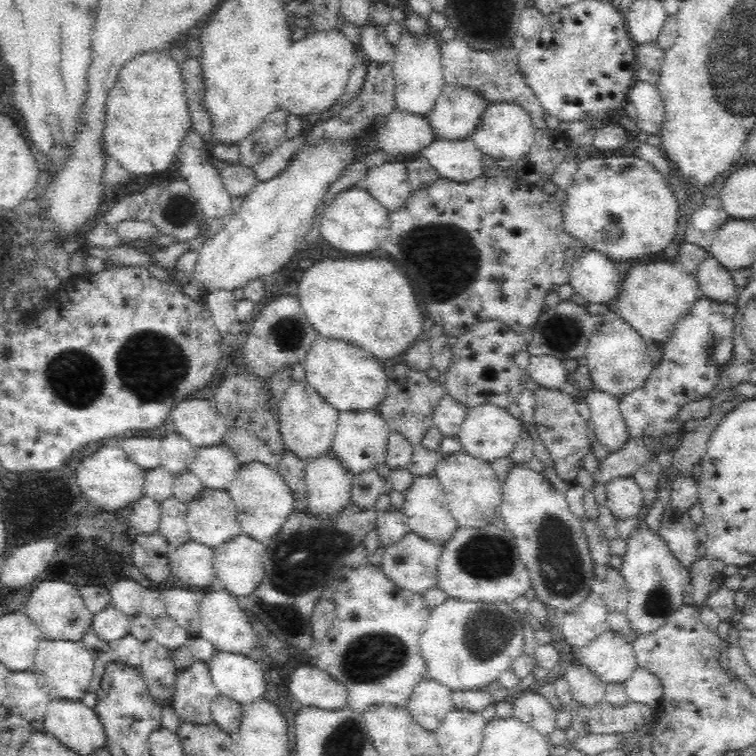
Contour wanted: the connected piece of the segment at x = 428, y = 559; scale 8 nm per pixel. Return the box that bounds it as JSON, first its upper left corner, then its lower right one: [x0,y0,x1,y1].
[379,532,440,594]

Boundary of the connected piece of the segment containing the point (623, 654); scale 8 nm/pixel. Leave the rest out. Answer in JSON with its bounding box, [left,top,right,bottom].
[571,630,638,683]

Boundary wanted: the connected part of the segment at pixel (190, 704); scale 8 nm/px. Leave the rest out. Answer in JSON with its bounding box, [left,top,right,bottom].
[173,661,218,724]

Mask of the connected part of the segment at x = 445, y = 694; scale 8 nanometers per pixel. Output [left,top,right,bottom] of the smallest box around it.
[406,678,454,733]

